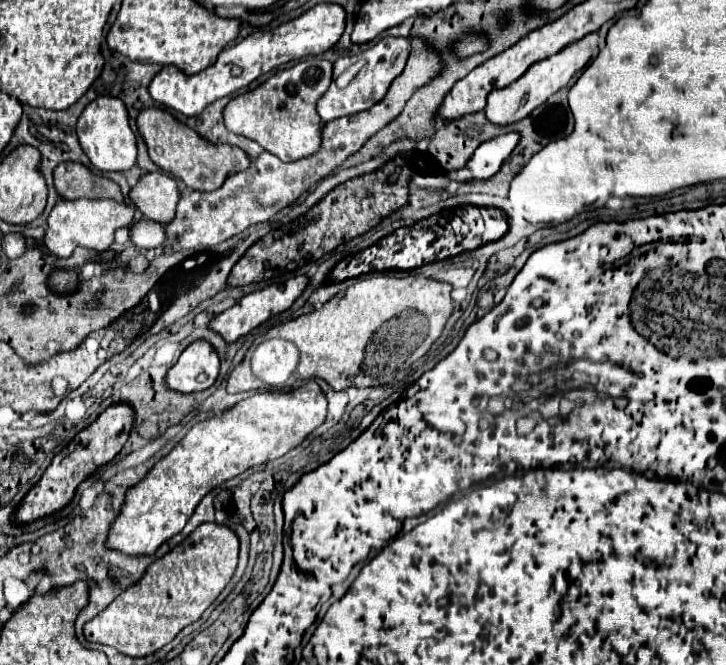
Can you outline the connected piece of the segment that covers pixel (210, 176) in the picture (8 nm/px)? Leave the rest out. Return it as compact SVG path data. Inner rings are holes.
M163 108L141 110L137 116L137 128L149 148L151 160L167 174L181 178L185 186L189 186L191 190L203 190L203 192L217 190L221 188L221 184L229 174L249 168L249 158L239 146L209 142L199 132L191 130Z

